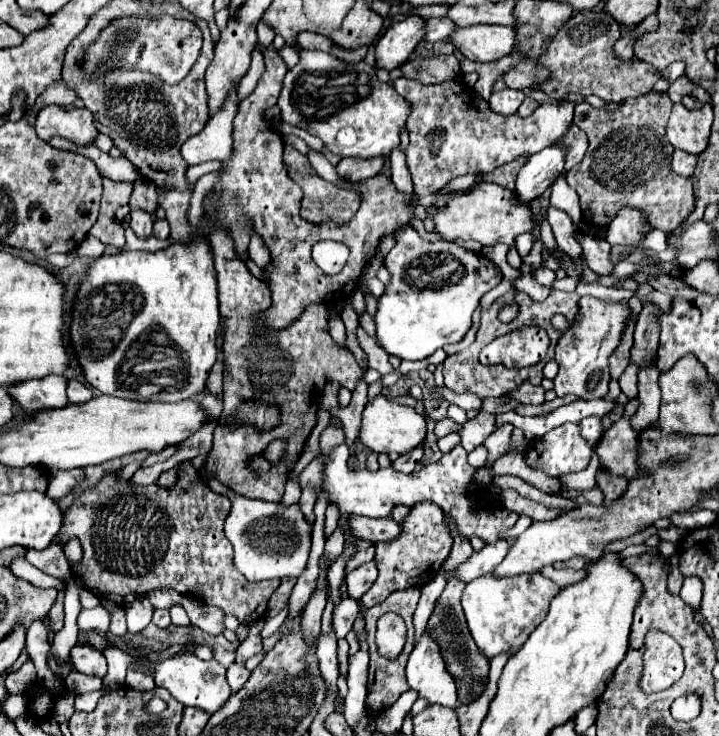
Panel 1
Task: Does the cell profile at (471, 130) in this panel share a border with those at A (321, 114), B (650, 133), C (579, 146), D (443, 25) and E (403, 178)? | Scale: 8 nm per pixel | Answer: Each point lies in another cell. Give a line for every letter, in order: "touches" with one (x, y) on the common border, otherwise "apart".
A: touches (406, 100)
B: touches (575, 114)
C: touches (565, 134)
D: apart
E: touches (410, 174)

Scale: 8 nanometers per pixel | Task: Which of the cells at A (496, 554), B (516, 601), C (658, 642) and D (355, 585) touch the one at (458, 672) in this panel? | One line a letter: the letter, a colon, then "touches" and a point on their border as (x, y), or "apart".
A: touches (460, 578)
B: touches (468, 626)
C: apart
D: apart

